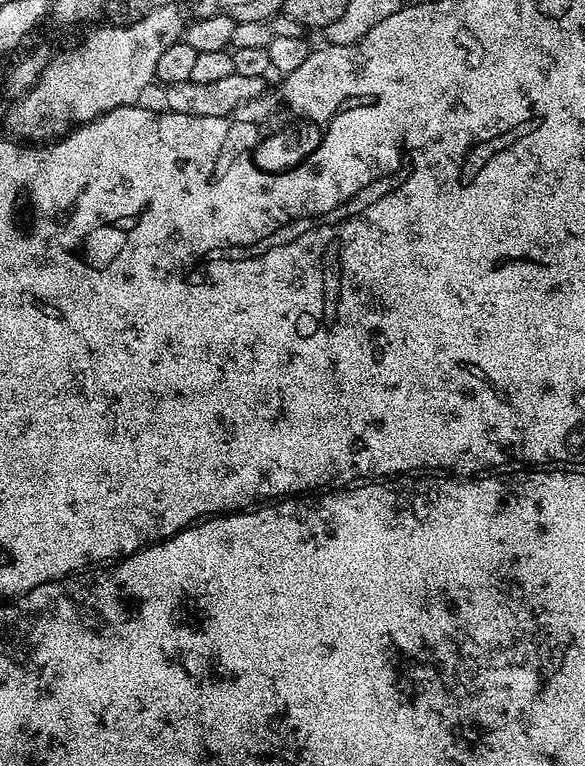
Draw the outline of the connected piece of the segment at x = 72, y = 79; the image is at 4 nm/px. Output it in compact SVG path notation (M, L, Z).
M173 3L121 28L100 28L73 52L53 55L42 70L40 81L9 110L8 128L13 132L9 133L24 142L51 142L110 110L133 107L148 83L156 80L162 53L181 43L186 19L178 8Z

